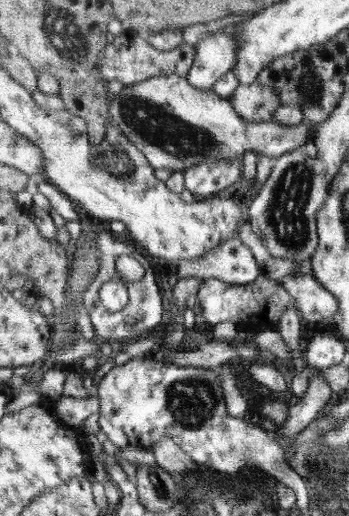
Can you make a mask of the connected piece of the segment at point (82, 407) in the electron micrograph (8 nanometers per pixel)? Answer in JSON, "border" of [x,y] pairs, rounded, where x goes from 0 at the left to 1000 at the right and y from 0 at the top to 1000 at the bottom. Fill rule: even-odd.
{"border":[[[266,758],[266,769],[221,771],[178,766],[152,779],[146,808],[163,818],[186,820],[192,826],[218,828],[232,824],[249,808],[266,800],[287,800],[289,775],[284,764]]]}

